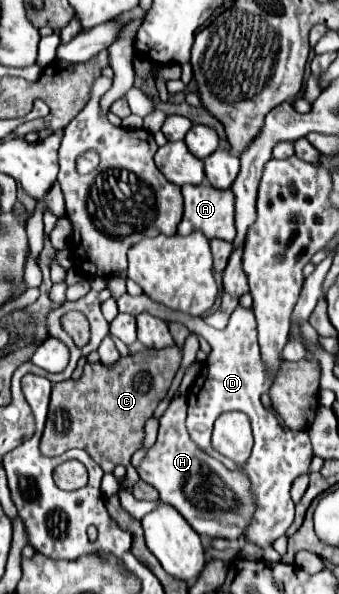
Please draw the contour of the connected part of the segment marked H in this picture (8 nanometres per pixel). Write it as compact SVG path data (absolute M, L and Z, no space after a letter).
M177 396L171 400L169 408L165 410L165 414L161 416L161 426L159 426L159 434L157 434L157 442L149 448L147 458L143 458L141 466L137 468L141 480L145 480L147 484L151 484L161 500L165 504L171 504L189 524L195 532L199 532L201 536L209 536L209 538L243 538L243 530L249 524L251 516L253 516L253 500L249 496L249 482L245 474L233 472L229 468L225 468L219 460L211 458L209 454L205 454L189 436L187 428L185 428L185 418L187 418L187 400L185 396Z

